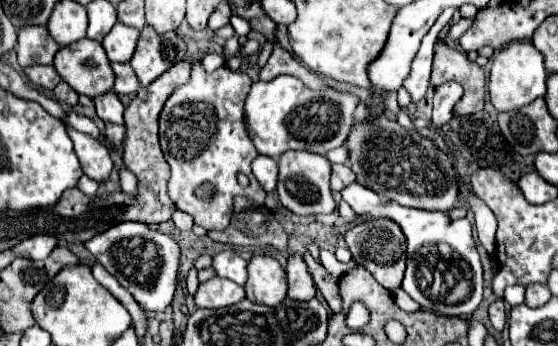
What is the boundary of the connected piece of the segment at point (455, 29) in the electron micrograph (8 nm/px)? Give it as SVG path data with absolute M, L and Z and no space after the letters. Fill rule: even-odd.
M476 16L470 19L461 18L458 23L454 23L452 27L450 27L450 31L446 33L446 37L444 37L444 43L446 45L450 45L450 41L456 41L468 27L471 27L474 23L474 20L476 19Z

